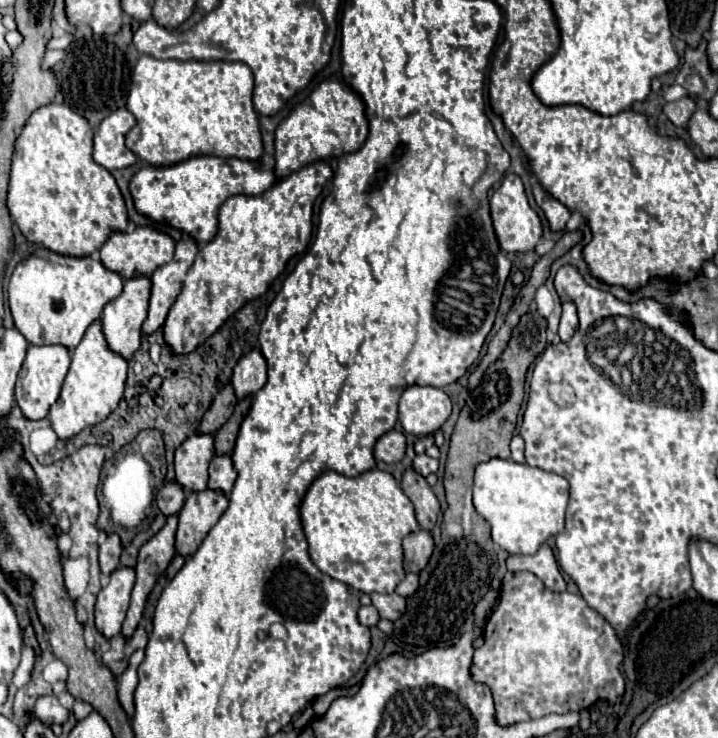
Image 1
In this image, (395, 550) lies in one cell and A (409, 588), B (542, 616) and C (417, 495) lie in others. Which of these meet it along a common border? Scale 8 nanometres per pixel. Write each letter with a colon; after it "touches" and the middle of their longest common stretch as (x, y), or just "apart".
A: touches (399, 582)
B: apart
C: touches (409, 501)

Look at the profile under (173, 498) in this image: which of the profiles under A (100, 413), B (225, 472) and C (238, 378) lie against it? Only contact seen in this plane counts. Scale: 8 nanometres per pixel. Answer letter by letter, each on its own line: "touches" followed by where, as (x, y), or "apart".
A: apart
B: apart
C: apart

